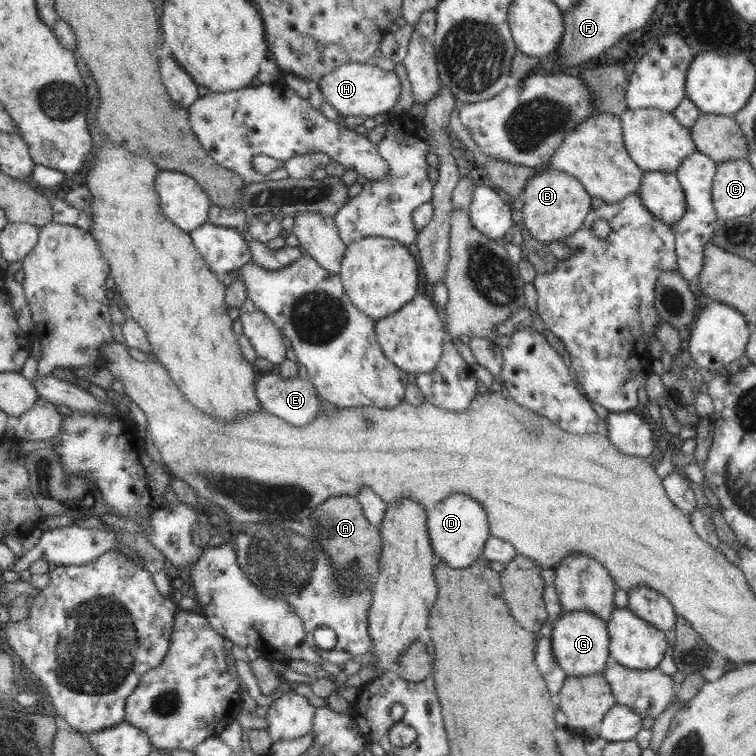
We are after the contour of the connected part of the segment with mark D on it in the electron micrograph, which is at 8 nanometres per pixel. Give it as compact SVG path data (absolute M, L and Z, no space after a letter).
M453 494L442 500L442 503L426 508L426 513L431 547L437 561L443 561L454 569L462 569L483 557L484 545L491 534L488 513L482 504L465 494Z

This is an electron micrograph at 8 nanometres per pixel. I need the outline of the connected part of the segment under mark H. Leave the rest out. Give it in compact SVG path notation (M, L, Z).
M373 62L348 63L337 66L316 83L324 101L330 103L342 118L346 116L370 117L390 110L400 98L400 79L394 71L386 72Z

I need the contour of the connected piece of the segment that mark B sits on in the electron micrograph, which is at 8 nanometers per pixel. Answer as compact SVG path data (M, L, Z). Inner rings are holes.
M548 167L528 180L522 194L523 224L536 240L546 245L556 240L564 241L567 236L576 232L586 220L586 215L593 209L592 196L586 192L578 179Z

